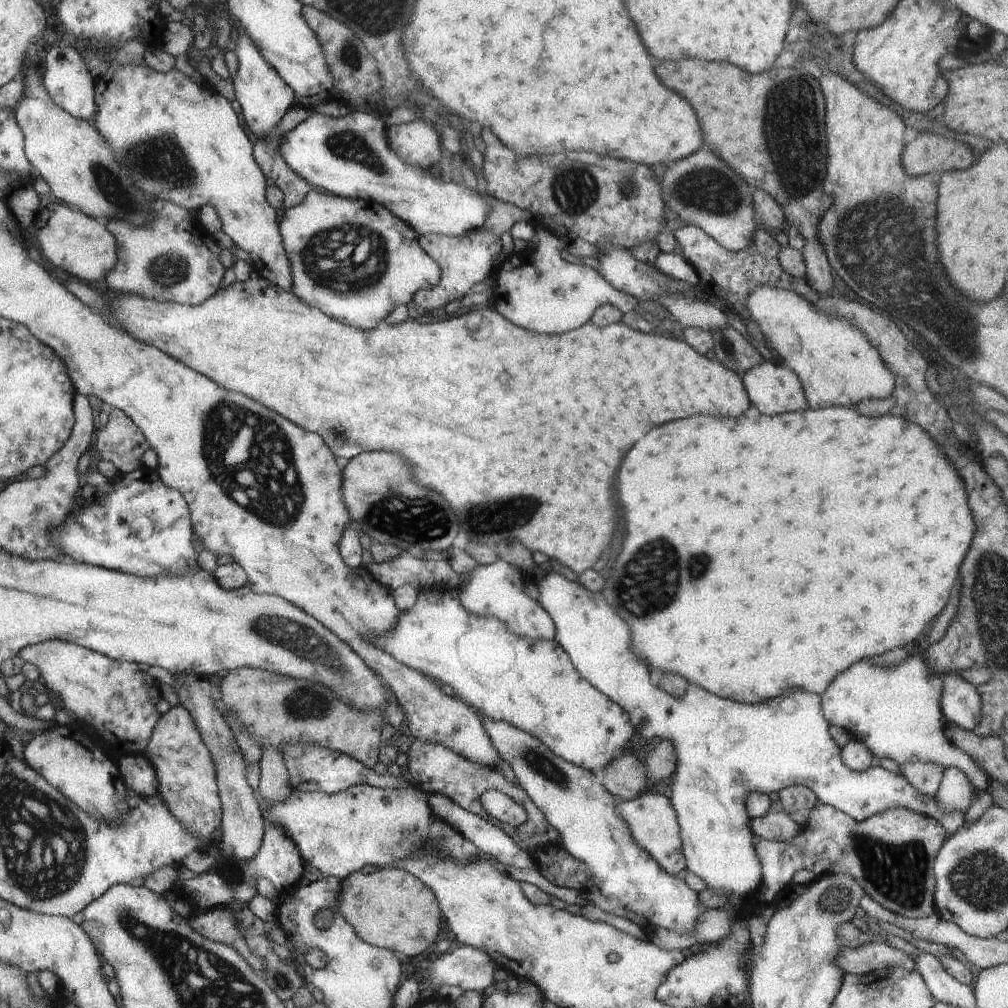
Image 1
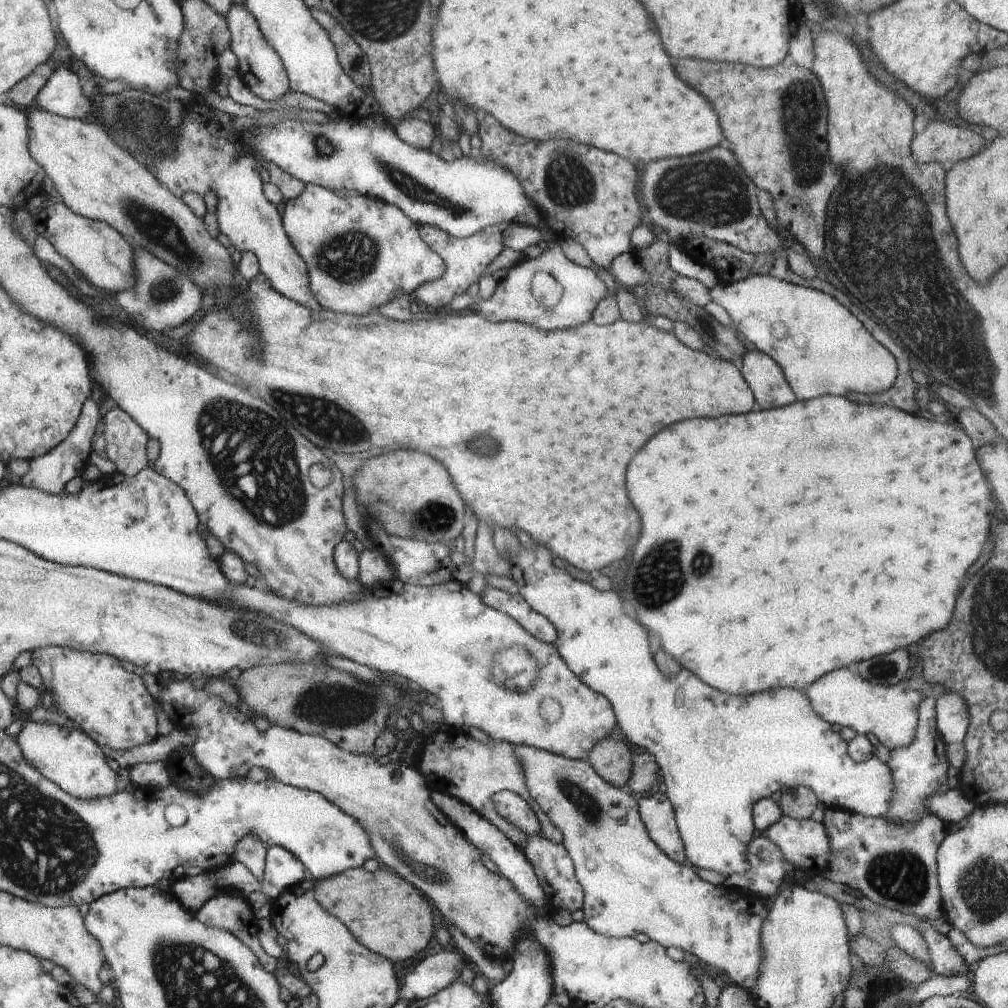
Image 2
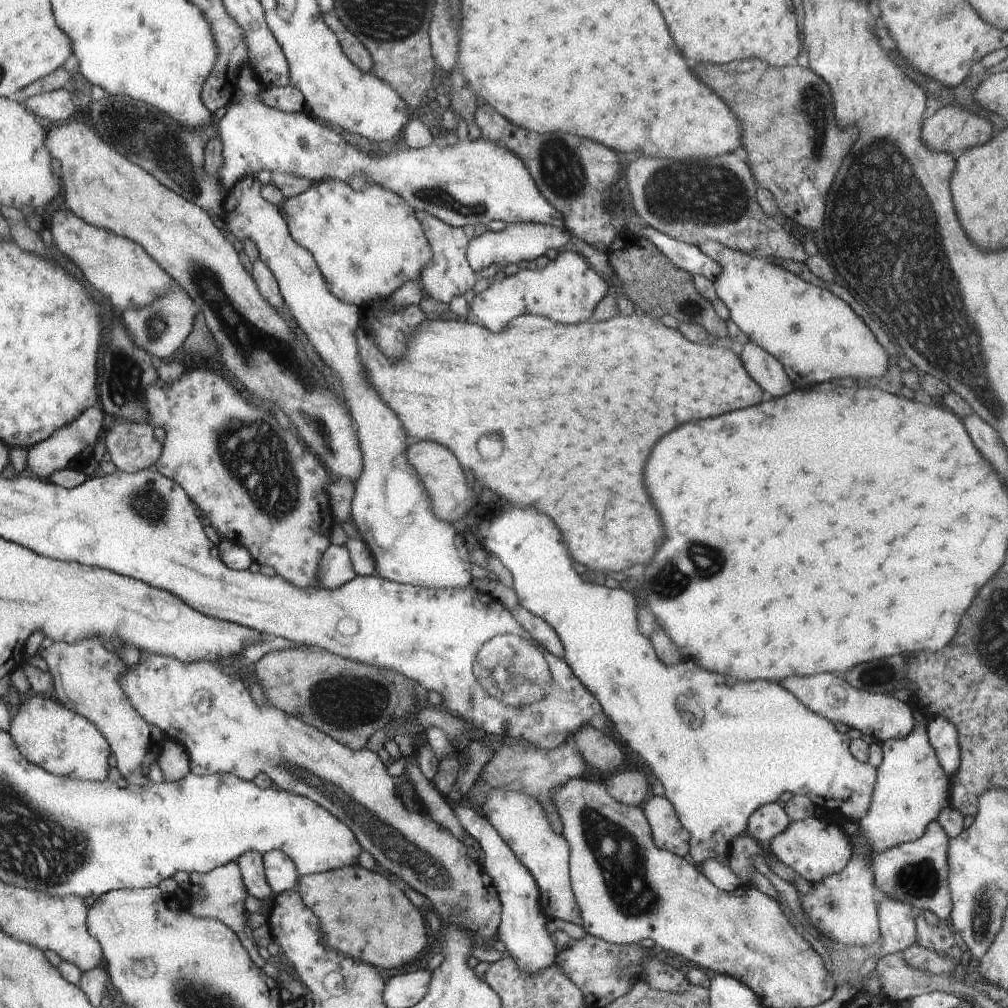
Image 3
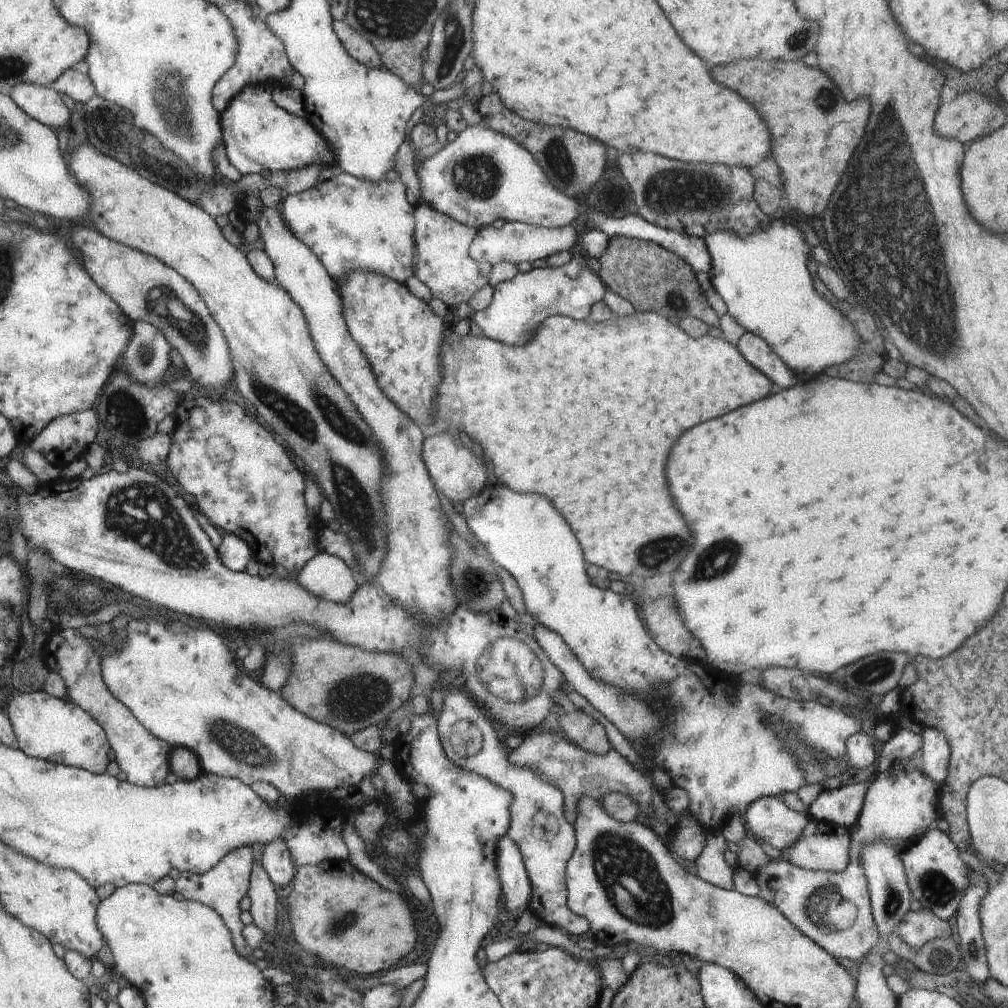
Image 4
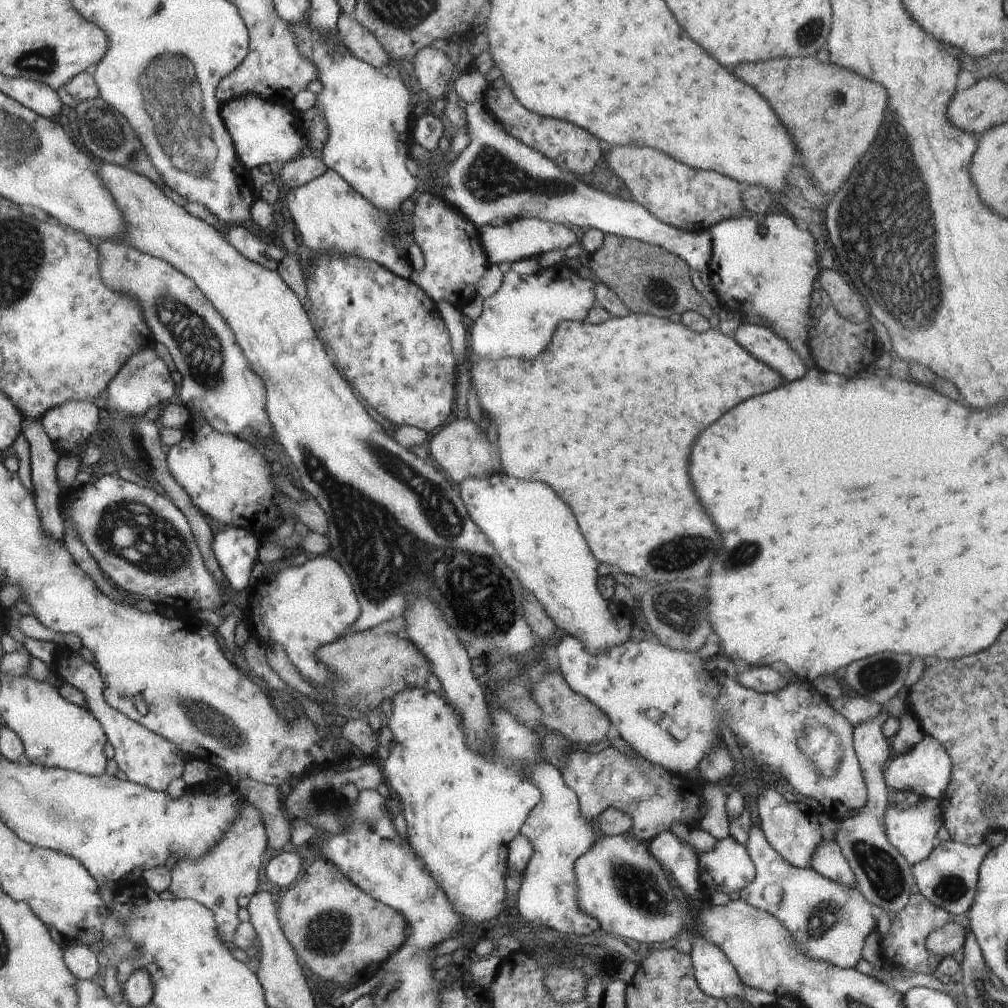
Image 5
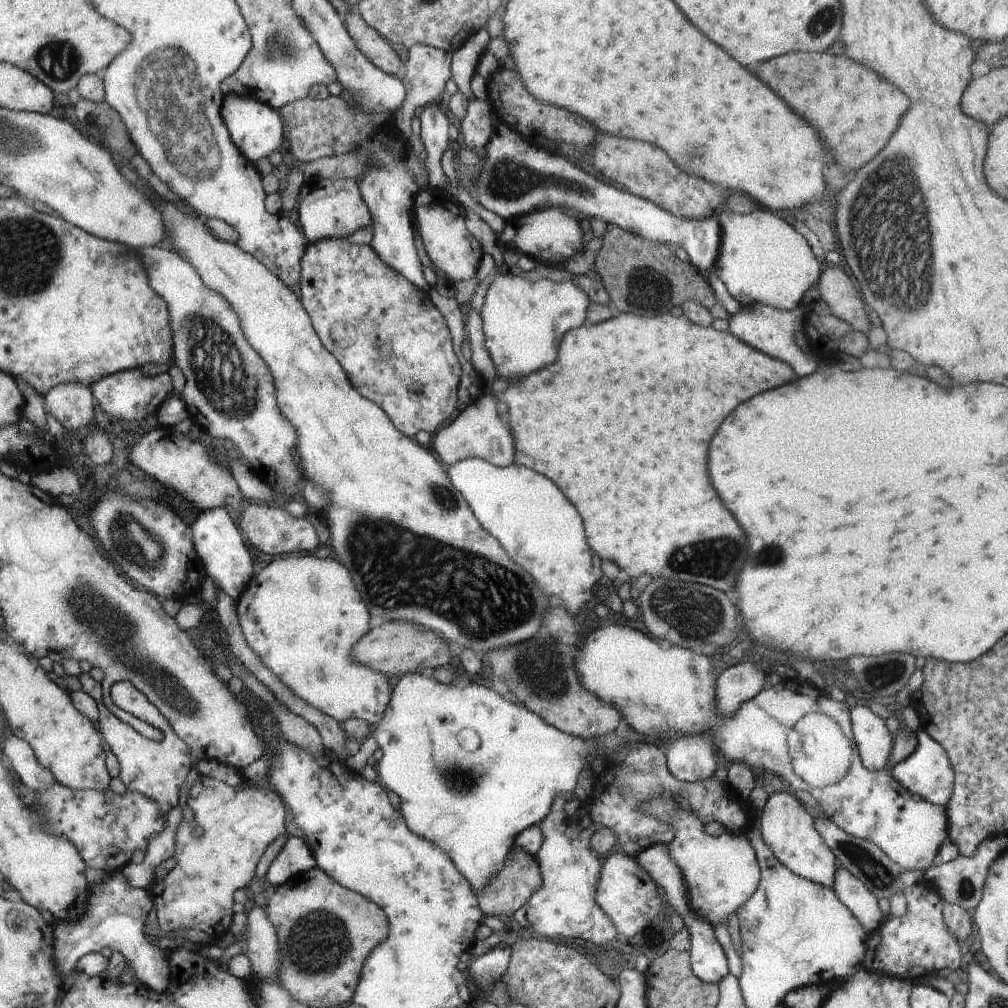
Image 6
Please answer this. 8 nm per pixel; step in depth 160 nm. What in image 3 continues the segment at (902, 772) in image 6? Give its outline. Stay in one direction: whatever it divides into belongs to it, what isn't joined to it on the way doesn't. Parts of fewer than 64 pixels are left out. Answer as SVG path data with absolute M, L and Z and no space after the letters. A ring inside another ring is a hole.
M932 716L927 722L927 735L942 768L948 776L954 776L961 761L955 724L945 716Z

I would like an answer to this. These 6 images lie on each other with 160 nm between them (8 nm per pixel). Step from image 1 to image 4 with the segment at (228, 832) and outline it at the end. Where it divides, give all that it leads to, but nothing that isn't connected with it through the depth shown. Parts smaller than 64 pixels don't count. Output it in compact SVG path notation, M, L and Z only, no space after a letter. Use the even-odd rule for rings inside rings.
M255 860L252 863L247 892L248 898L251 900L249 911L253 916L253 923L265 934L270 934L276 929L279 905L276 893L275 886L268 878L264 867Z

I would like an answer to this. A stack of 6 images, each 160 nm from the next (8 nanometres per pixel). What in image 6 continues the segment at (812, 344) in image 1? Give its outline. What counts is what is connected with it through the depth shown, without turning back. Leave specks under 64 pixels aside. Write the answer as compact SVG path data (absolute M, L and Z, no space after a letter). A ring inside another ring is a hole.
M724 208L717 218L721 228L721 247L712 271L724 282L730 296L742 307L761 304L789 311L802 305L802 296L819 279L820 264L808 241L776 213L760 208L747 215L737 215Z

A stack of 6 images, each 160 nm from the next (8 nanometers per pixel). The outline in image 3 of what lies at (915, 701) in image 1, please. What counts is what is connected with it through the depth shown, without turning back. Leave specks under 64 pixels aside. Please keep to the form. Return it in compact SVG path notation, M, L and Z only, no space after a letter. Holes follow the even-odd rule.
M820 673L809 677L792 675L779 683L812 712L818 713L830 722L857 728L864 736L874 737L874 740L881 743L904 738L913 731L915 720L909 703L900 701L893 694L871 693L854 688L840 674Z

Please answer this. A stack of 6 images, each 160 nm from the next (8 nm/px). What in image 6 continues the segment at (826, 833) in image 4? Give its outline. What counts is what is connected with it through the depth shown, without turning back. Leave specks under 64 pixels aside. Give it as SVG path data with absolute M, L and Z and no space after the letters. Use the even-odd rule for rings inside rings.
M839 867L834 873L833 891L845 907L854 913L864 930L870 934L883 923L878 899L849 870Z

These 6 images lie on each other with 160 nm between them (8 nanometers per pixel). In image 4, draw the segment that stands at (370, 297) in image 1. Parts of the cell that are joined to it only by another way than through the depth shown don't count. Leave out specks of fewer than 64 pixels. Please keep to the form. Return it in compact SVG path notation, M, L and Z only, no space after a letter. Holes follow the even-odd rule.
M323 166L316 184L301 193L288 195L282 202L281 216L294 236L298 237L318 257L328 274L336 281L354 269L365 269L403 283L413 274L412 256L415 255L415 207L406 199L406 188L401 180L370 182L357 179L338 166Z

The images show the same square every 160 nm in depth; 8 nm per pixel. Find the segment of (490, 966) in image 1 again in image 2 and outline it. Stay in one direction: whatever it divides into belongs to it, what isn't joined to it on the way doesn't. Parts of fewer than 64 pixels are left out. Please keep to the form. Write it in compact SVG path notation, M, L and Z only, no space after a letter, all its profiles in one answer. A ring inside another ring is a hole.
M458 950L430 955L404 978L399 998L408 1002L430 998L454 981L460 982L461 971L466 966L470 964Z

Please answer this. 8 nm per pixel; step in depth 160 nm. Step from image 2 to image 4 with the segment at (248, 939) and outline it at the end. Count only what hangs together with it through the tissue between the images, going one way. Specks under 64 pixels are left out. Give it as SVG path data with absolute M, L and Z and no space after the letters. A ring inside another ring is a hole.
M240 847L229 852L220 862L203 875L193 875L189 872L183 872L175 881L175 892L180 892L187 901L196 901L202 903L208 908L214 909L224 921L224 924L231 932L231 937L236 952L244 958L253 954L254 949L248 946L244 940L244 924L240 921L240 900L246 896L249 889L249 878L251 875L252 863L255 861L251 847Z

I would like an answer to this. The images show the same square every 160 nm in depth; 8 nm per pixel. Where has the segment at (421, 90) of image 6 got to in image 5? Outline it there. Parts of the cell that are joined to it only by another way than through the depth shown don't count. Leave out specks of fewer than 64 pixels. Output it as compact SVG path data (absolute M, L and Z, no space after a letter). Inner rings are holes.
M424 47L412 62L416 78L431 100L444 96L450 83L454 81L457 65L452 65L446 53L434 47Z

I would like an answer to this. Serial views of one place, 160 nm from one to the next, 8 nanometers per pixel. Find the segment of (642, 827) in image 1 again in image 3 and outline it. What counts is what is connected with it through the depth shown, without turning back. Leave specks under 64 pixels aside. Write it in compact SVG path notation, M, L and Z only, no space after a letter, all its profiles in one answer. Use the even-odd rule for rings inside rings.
M654 796L643 808L651 828L655 845L673 852L678 856L686 856L689 852L689 834L682 826L676 811L666 797Z

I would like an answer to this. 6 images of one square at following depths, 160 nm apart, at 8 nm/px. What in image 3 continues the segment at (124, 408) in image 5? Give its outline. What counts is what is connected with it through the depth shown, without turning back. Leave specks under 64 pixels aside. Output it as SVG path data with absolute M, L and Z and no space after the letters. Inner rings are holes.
M170 289L148 306L126 309L122 312L122 322L133 343L145 350L156 362L158 358L172 356L184 344L184 340L192 332L197 314L198 308L186 291Z

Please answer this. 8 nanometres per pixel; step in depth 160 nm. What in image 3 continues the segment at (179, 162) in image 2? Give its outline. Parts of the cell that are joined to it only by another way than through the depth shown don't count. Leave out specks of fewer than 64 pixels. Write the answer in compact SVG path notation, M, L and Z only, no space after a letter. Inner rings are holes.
M245 176L236 182L233 190L226 193L222 202L221 218L228 225L230 232L242 243L251 240L257 244L259 259L268 265L268 269L274 275L285 306L291 312L296 324L322 358L323 363L335 372L339 383L342 383L343 395L356 424L359 447L363 456L363 469L355 480L351 522L371 550L376 565L376 576L398 584L431 589L455 589L471 585L471 563L466 548L466 536L461 533L458 525L440 520L433 514L428 493L417 477L416 471L407 461L405 452L411 440L396 413L381 399L365 376L365 367L358 358L354 334L355 328L361 322L361 308L338 300L338 297L330 292L313 254L302 245L296 244L278 207L262 196L262 185L256 176Z

